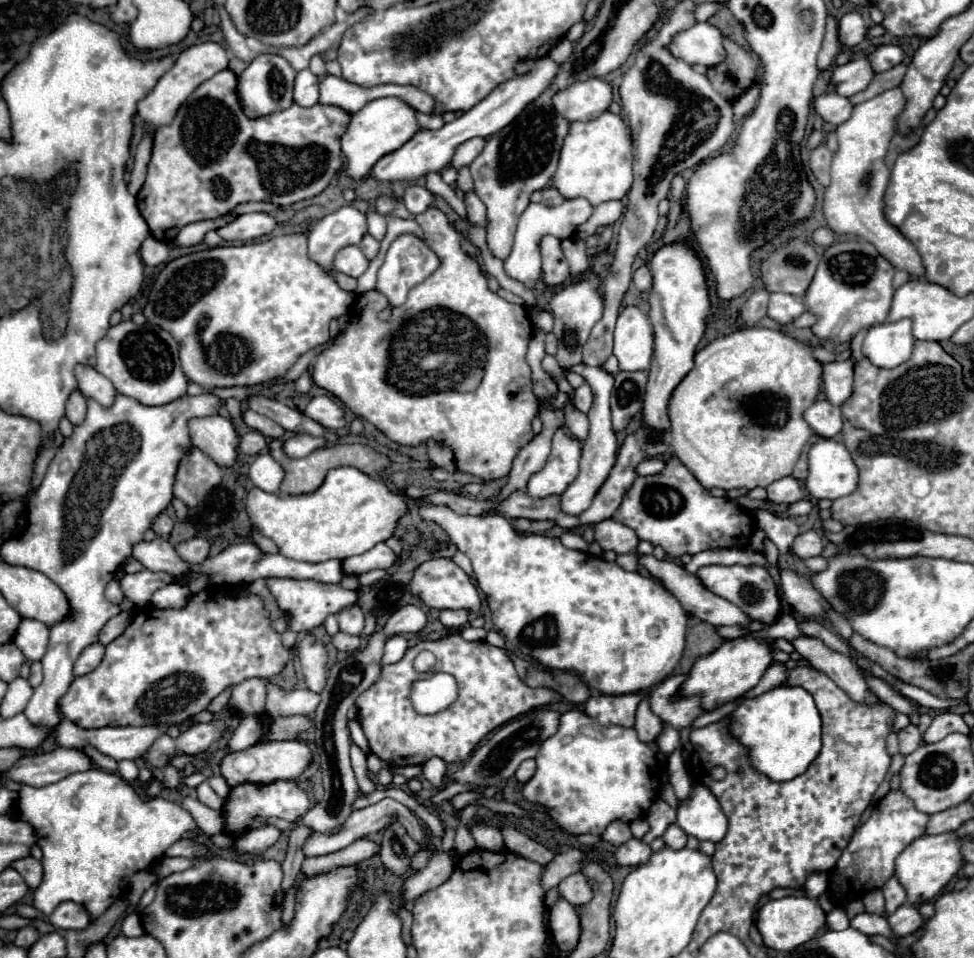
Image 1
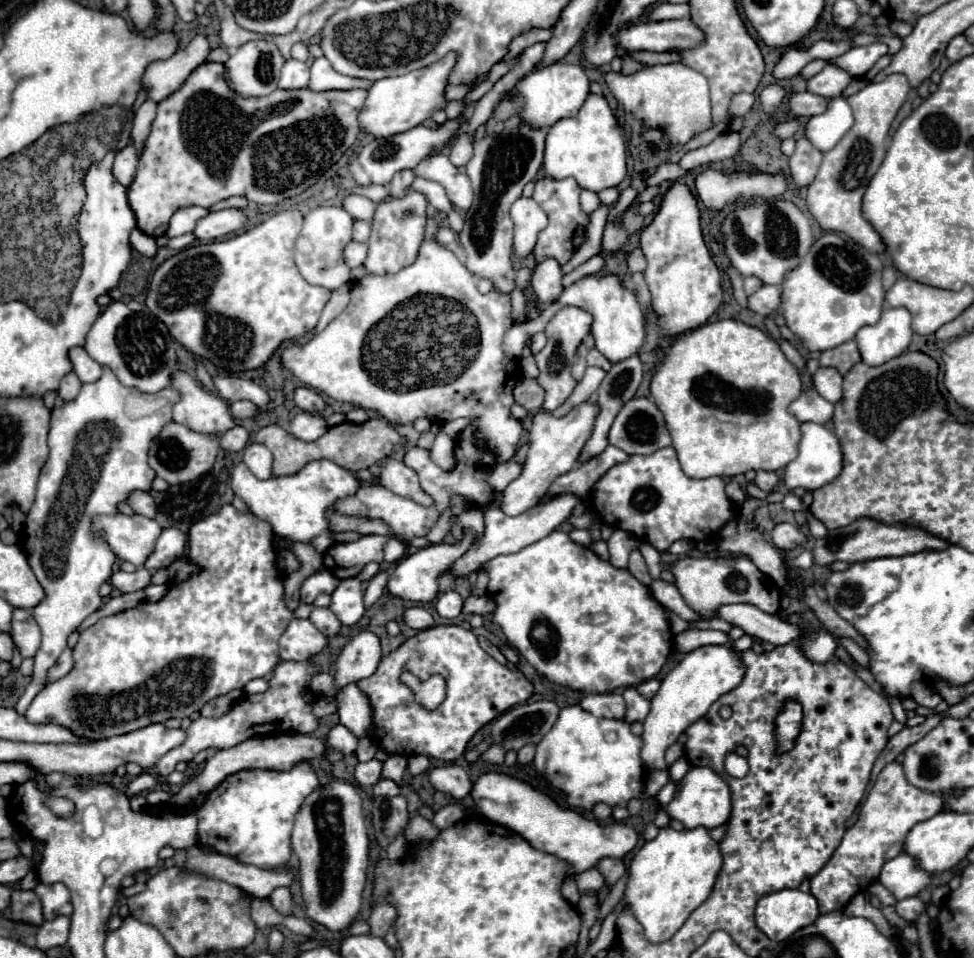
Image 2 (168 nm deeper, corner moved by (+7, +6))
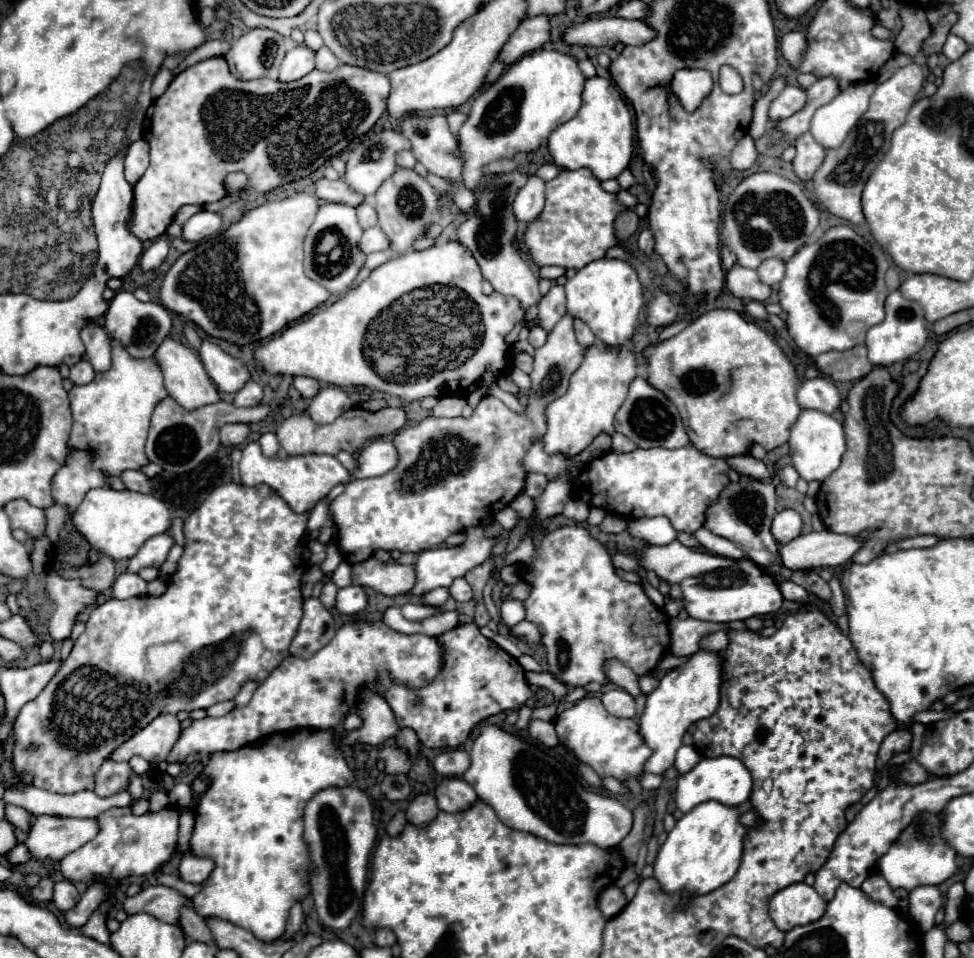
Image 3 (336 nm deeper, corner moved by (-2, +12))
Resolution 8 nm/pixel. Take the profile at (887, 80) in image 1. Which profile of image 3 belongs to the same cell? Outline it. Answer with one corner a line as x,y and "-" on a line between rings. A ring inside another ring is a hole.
903,6
901,20
903,20
903,28
895,38
895,50
899,54
915,56
921,50
927,36
931,34
931,26
925,18
925,10
919,6

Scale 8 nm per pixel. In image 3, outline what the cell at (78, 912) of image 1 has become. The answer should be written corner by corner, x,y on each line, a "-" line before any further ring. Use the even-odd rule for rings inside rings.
63,880
63,882
57,882
55,884
55,894
53,894
53,904
61,910
61,912
67,912
69,908
73,908
79,900
79,892
77,888
73,886
73,882
69,880

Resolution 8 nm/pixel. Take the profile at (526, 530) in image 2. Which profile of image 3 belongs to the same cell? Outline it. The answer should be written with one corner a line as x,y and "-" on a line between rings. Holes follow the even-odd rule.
471,528
465,532
465,544
461,546
455,546
455,548
447,548
447,546
441,546
441,548
433,548
433,550
425,550
417,556
415,560
415,586
413,590
409,592
411,596
423,596
427,592
431,592
433,588
439,588
439,586
451,586
451,582
459,576
465,576
471,568
483,564
489,554
491,554
491,548
493,544
497,542
497,538
475,538
471,534

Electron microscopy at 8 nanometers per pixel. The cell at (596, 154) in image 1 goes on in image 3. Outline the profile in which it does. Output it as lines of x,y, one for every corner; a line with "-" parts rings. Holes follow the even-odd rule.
593,76
585,80
583,104
575,118
561,124
549,136
549,152
557,166
567,170
589,168
599,180
617,178
633,156
633,118
615,84
607,78

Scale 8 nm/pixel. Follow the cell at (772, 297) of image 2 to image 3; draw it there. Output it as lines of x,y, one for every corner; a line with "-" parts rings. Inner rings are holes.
737,264
725,272
725,286
741,300
765,302
771,294
771,286
763,284
755,270

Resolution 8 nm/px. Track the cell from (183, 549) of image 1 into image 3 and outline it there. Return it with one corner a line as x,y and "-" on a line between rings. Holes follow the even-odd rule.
159,534
159,536
149,538
149,540
137,550
137,554
133,554
133,556
129,558
127,572
139,572
139,570
145,568
145,566
159,568
159,566
165,562
165,558
167,558
167,554
169,554
169,550
171,550
173,544
175,544
175,542
173,542
173,538
171,538
169,534

